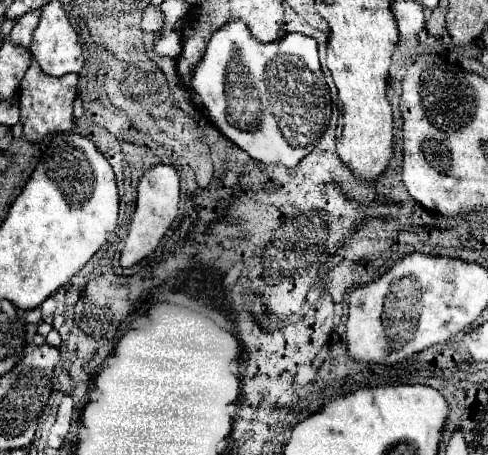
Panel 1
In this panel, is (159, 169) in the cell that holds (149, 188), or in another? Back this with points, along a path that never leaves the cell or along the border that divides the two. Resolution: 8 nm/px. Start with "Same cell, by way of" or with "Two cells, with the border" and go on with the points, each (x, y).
Same cell, by way of (152, 192)

